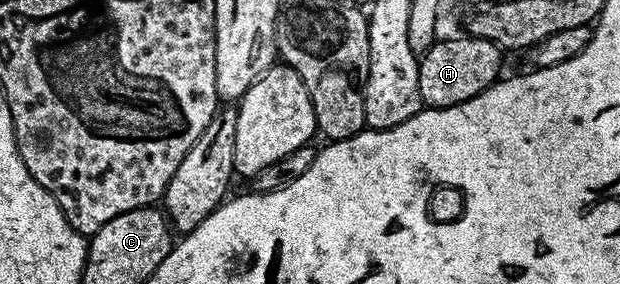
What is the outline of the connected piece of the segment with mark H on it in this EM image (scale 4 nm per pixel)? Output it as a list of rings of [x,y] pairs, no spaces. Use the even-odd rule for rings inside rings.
[[[459,34],[451,40],[439,39],[427,52],[421,53],[418,62],[418,93],[427,108],[456,106],[499,79],[503,49],[484,38]]]

